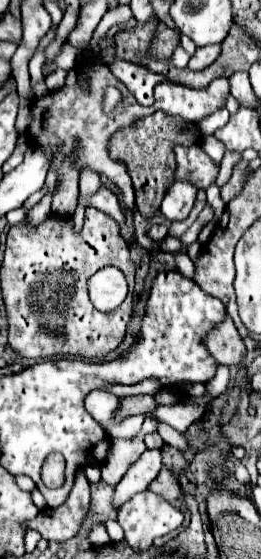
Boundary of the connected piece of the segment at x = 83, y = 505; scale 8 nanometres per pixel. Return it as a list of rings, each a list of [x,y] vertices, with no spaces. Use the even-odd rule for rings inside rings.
[[[83,469],[77,471],[73,489],[67,501],[57,509],[43,509],[35,519],[27,521],[27,529],[35,529],[47,541],[67,541],[77,535],[85,515],[89,511],[89,481]]]

